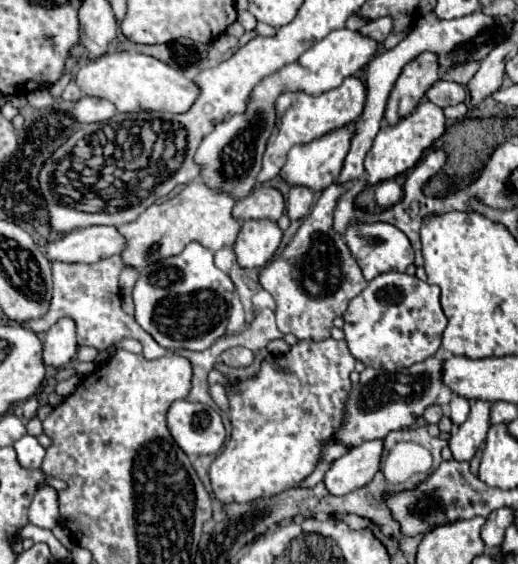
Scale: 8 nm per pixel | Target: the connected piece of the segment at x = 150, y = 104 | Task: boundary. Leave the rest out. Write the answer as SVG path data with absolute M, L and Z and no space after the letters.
M116 51L108 53L96 61L88 59L86 63L78 63L76 83L78 87L92 97L108 99L116 105L120 113L136 113L136 111L164 111L164 113L186 113L196 97L200 95L194 78L198 74L197 65L184 69L170 67L154 57L132 53L132 51Z

